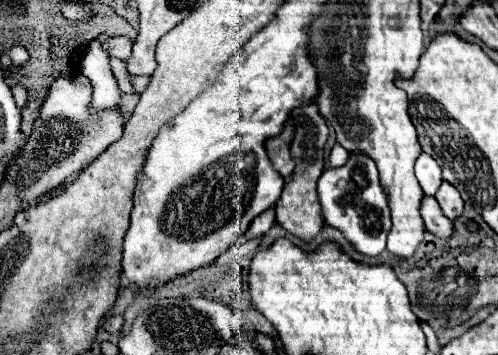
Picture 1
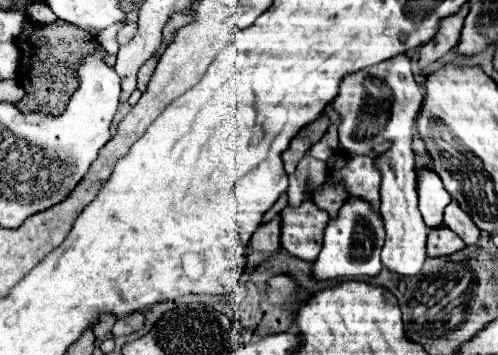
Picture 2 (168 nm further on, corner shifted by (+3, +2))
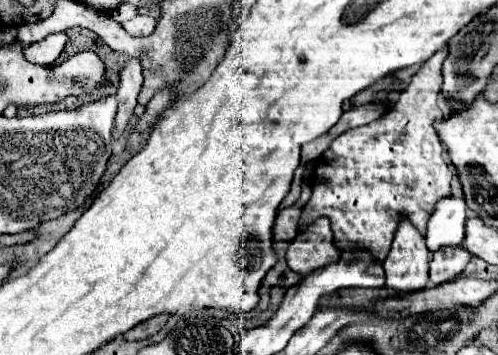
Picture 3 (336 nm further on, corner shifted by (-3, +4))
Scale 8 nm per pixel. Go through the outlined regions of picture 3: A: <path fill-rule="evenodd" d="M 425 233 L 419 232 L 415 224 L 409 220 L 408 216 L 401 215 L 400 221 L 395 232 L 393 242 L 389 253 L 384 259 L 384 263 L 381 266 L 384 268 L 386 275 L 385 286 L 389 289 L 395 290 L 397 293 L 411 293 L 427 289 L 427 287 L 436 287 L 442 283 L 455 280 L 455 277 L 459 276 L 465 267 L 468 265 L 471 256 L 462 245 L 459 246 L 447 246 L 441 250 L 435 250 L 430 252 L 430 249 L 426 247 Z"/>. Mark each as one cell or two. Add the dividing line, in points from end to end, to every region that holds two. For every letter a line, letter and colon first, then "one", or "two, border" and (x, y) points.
A: two, border (431, 252), (428, 262), (428, 282), (430, 285)

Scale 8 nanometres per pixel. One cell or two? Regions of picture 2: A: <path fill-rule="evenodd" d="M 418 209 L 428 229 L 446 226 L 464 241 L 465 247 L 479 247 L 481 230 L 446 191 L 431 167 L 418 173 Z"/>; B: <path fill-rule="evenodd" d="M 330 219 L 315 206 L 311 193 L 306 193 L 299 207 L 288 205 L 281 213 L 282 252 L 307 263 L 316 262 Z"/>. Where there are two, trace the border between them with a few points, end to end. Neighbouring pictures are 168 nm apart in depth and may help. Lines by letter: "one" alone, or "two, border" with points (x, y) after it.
A: two, border (453, 199), (443, 210), (445, 225)
B: one

